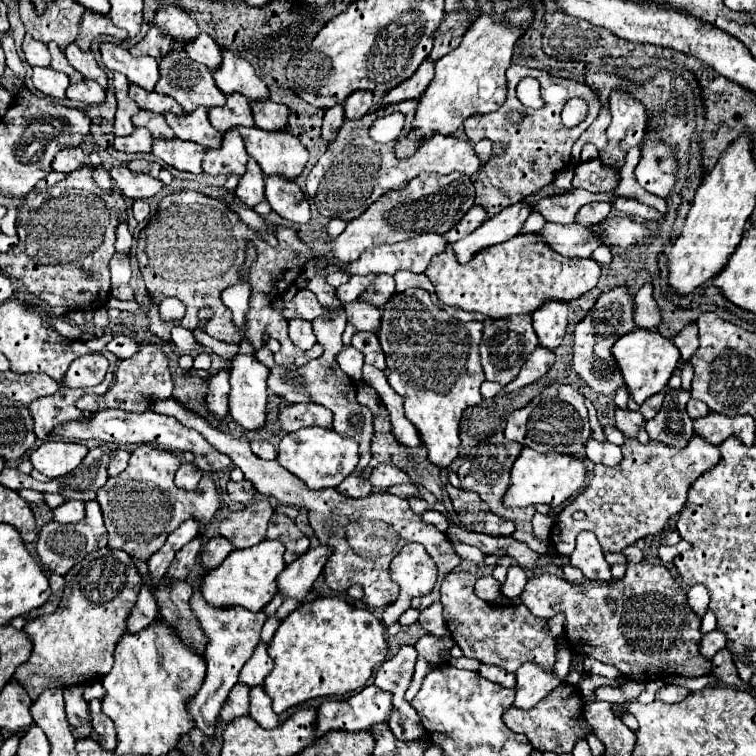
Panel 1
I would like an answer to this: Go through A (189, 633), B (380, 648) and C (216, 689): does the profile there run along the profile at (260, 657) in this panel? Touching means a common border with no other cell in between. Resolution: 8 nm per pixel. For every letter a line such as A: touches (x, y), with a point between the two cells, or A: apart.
A: apart
B: touches (272, 663)
C: touches (246, 661)

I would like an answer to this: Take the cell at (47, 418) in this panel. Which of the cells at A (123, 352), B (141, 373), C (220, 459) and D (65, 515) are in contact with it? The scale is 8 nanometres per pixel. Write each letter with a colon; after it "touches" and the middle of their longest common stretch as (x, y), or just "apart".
A: touches (114, 355)
B: touches (95, 394)
C: touches (69, 421)
D: apart

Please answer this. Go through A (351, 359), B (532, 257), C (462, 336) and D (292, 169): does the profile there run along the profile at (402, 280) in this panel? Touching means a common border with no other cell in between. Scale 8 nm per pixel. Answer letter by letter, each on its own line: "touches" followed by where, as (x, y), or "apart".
A: apart
B: touches (431, 282)
C: touches (414, 288)
D: apart

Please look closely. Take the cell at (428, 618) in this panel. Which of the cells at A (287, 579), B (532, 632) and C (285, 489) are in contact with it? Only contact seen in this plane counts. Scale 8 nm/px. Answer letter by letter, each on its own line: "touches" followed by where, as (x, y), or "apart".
A: apart
B: touches (444, 618)
C: touches (430, 606)

